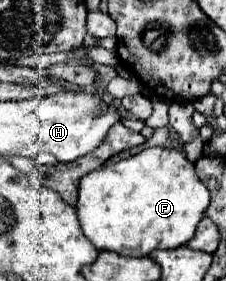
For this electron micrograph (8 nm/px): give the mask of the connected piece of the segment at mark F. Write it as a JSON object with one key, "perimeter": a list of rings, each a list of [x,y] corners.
{"perimeter":[[[147,147],[129,159],[87,173],[79,183],[77,215],[85,237],[97,245],[97,249],[117,251],[127,257],[145,257],[155,249],[187,245],[187,241],[195,235],[199,221],[205,217],[209,199],[207,187],[199,181],[193,163],[181,151],[175,147]]]}

